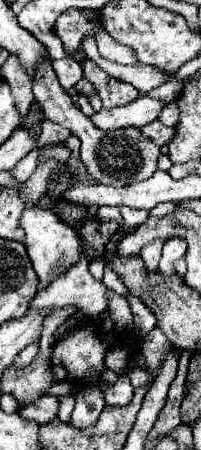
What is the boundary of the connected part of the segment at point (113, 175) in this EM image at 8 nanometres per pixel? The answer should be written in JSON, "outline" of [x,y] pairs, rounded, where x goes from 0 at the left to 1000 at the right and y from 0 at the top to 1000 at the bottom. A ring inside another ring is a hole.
{"outline":[[[259,136],[219,140],[219,158],[199,158],[199,176],[169,184],[169,216],[189,233],[209,238],[209,251],[229,264],[348,287],[398,313],[398,349],[428,367],[428,384],[448,398],[478,398],[517,411],[657,411],[667,402],[716,402],[756,393],[776,380],[776,358],[796,349],[796,327],[776,327],[756,313],[736,313],[697,287],[637,282],[637,287],[577,287],[577,291],[507,291],[458,278],[448,260],[428,260],[368,229],[338,202],[289,184],[289,171],[259,153]]]}

